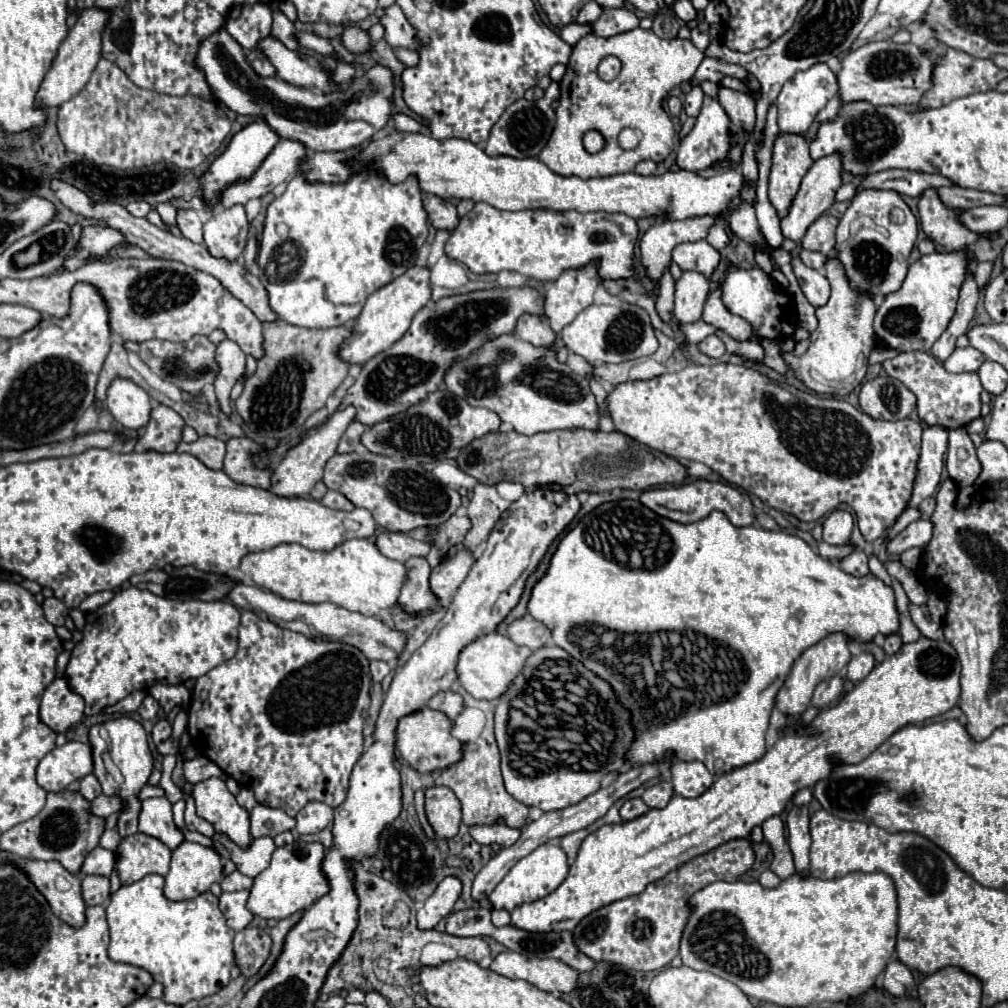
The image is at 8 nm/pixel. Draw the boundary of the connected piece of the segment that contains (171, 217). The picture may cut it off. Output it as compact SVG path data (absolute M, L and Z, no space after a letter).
M158 203L156 211L160 213L160 217L162 217L164 223L176 225L176 207L174 205L170 205L170 203Z

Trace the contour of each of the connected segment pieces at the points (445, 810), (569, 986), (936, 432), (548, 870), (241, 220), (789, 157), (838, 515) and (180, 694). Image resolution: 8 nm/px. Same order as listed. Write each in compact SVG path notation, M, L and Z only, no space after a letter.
M442 785L426 789L426 817L438 837L454 837L462 821L460 801L454 791Z
M514 951L498 953L490 965L492 971L510 979L524 979L542 991L570 993L576 987L576 971L562 961L524 957Z
M924 427L922 433L922 453L918 459L918 473L914 481L914 491L908 501L908 507L918 507L918 503L930 497L938 483L944 465L944 453L948 443L948 431L940 427Z
M544 843L540 847L536 847L530 855L526 855L524 859L520 859L510 873L496 885L496 889L490 893L490 901L494 905L494 909L516 909L518 905L530 903L530 901L538 901L546 895L550 895L568 875L568 861L566 861L566 853L560 849L560 845L552 845L552 843Z
M242 205L218 211L204 225L204 245L208 247L212 257L236 261L244 251L248 227L250 223Z
M782 133L780 137L776 137L768 199L780 219L788 215L788 209L800 189L800 181L804 173L808 173L812 163L814 161L810 157L808 143L802 139L802 135Z
M834 511L824 519L824 541L830 545L850 543L850 533L854 527L854 519L848 511Z
M154 685L150 693L156 697L156 701L166 715L169 714L172 707L179 706L184 701L188 701L190 705L191 692L184 685Z

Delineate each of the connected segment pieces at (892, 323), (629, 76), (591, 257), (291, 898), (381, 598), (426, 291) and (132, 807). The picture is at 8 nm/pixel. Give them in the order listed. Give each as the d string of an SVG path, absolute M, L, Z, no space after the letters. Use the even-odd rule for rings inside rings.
M932 253L922 255L910 265L902 287L886 295L874 317L874 331L884 347L896 351L930 351L956 311L958 291L966 277L968 263L970 257L966 253Z
M642 27L624 31L616 37L598 37L588 33L572 47L566 73L560 79L556 125L538 159L544 161L544 165L548 165L554 173L566 177L576 175L580 179L628 173L634 171L634 167L644 159L652 159L656 163L664 161L674 149L676 131L662 107L662 101L676 85L692 79L702 59L704 53L698 51L692 41L678 37L660 39L654 31L646 31ZM608 55L622 61L622 71L614 81L606 83L598 77L596 69ZM624 127L632 127L642 133L640 145L632 151L624 151L618 145L618 133ZM590 129L598 131L606 139L606 145L598 153L588 153L582 145L582 137Z
M476 203L470 213L466 213L456 231L452 231L446 243L446 255L454 261L464 263L472 273L500 273L504 269L522 273L538 281L556 281L566 269L584 269L586 265L596 263L598 277L618 281L636 277L634 269L634 249L638 243L638 225L632 217L622 213L578 213L578 211L544 211L544 209L526 209L526 211L500 211L488 203Z
M294 841L292 845L278 847L272 853L268 869L254 877L250 897L246 901L248 911L262 919L284 919L318 901L324 893L328 893L328 881L322 873L324 853L326 851L320 843Z
M348 539L332 551L310 551L296 543L278 545L244 555L240 571L246 573L258 587L284 599L334 603L362 615L376 615L382 609L390 609L398 601L404 585L404 565L384 557L368 539Z
M418 265L410 267L404 275L386 283L384 287L380 287L366 299L366 305L352 327L350 339L346 339L340 349L340 357L352 365L354 363L362 365L368 359L372 359L374 355L392 347L398 339L402 339L402 335L408 331L408 327L412 323L412 317L430 301L430 297L432 297L430 269L418 267Z
M118 717L118 719L110 719L102 725L94 725L88 733L90 737L90 747L92 747L92 757L94 757L94 775L98 777L104 795L120 795L126 801L124 813L118 819L118 831L122 837L134 835L138 831L138 813L140 813L140 801L138 801L138 791L146 785L150 773L152 773L152 753L148 747L148 735L144 731L144 727L134 721L132 717ZM102 731L106 731L106 735L102 735ZM102 751L108 751L112 761L116 763L116 767L122 771L124 781L122 785L118 785L110 773L106 773L104 763L102 763Z

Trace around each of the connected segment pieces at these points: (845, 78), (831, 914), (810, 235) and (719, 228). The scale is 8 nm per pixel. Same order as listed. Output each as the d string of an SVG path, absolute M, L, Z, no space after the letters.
M874 41L846 53L842 59L842 69L836 73L836 77L842 103L868 101L876 107L918 105L920 97L932 85L932 61L912 43L896 45L892 41Z
M856 871L838 879L792 875L774 889L766 889L758 881L716 881L696 891L688 899L688 907L690 917L680 941L682 963L738 985L750 999L784 1007L846 1001L866 993L896 947L896 889L884 873Z
M824 213L822 217L818 217L806 231L804 239L800 241L804 249L810 249L810 251L818 251L818 253L824 253L824 255L830 255L832 249L834 249L834 243L836 243L836 225L838 225L838 219L834 215L828 215Z
M716 221L710 229L708 229L708 235L706 235L706 241L714 247L714 249L724 249L728 245L728 233L726 233L726 225L724 221Z

